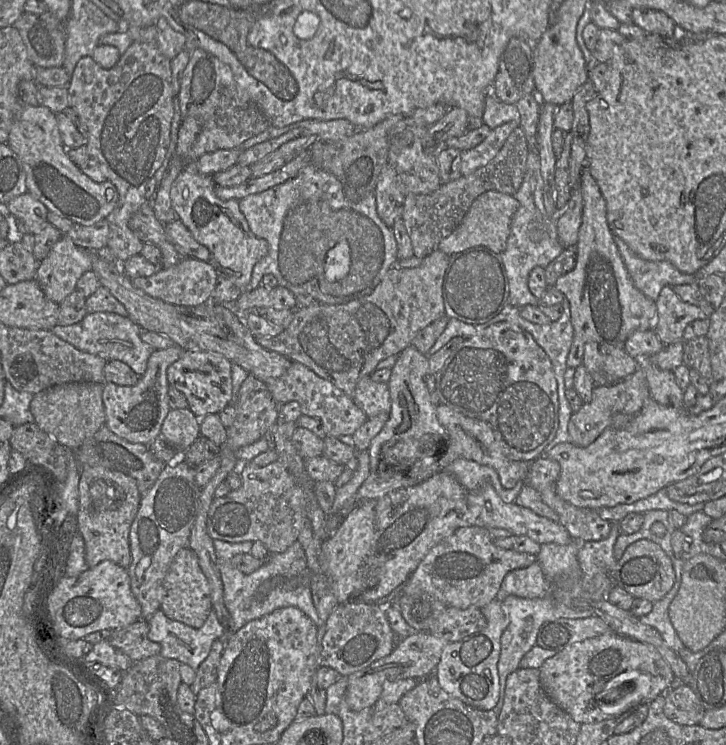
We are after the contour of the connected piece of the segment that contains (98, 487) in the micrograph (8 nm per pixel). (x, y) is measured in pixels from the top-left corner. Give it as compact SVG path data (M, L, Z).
M83 466L79 483L78 532L85 543L85 560L93 568L111 560L128 569L131 563L130 529L142 495L129 475L103 466Z

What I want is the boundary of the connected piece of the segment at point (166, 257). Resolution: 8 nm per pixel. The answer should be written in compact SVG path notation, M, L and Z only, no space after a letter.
M151 202L144 203L132 215L128 226L143 243L154 244L161 249L163 268L169 268L183 258L175 245L168 239L164 224L155 217Z

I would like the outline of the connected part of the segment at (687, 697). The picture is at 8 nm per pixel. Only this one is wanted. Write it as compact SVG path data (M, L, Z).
M688 684L665 693L663 712L671 721L680 725L697 725L704 717L706 709Z

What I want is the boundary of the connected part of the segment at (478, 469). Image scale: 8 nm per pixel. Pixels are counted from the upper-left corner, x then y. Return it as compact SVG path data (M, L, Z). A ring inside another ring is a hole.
M463 457L450 463L445 471L453 475L467 491L479 489L484 483L489 482L506 503L514 503L525 483L524 480L520 480L512 489L506 489L502 486L498 473L492 467Z

